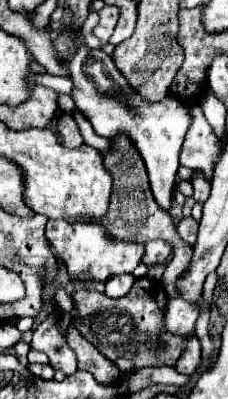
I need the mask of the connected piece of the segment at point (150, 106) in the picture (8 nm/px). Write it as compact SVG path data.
M81 45L67 67L73 81L71 97L75 105L91 121L97 135L111 139L121 131L133 139L133 143L141 151L141 157L145 159L153 197L161 209L169 211L175 189L175 175L179 169L179 151L183 137L191 125L189 109L183 103L177 103L177 99L173 97L165 97L157 103L145 101L137 91L129 87L129 83L125 83L125 77L117 71L113 59L101 49Z

